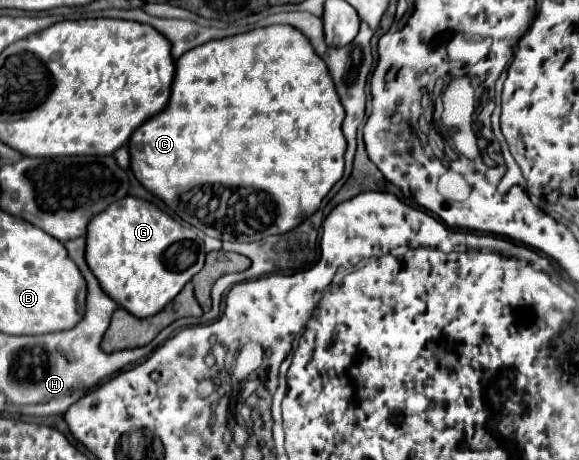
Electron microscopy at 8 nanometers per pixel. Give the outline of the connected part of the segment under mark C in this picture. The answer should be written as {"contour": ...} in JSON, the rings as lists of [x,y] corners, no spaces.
{"contour":[[[269,25],[261,29],[253,29],[241,35],[225,37],[225,39],[213,39],[205,45],[199,45],[197,49],[191,49],[189,53],[183,53],[175,61],[175,79],[171,85],[171,101],[169,105],[145,121],[129,139],[129,155],[131,155],[131,171],[137,177],[137,181],[155,197],[159,197],[179,219],[187,221],[195,229],[203,231],[209,237],[221,239],[221,241],[261,241],[269,235],[279,235],[295,229],[299,223],[303,223],[307,217],[311,217],[323,197],[329,193],[329,189],[341,179],[343,175],[343,155],[345,155],[345,137],[341,133],[345,111],[337,97],[333,79],[329,77],[329,69],[317,53],[313,53],[313,47],[309,39],[293,29],[291,25]]]}

